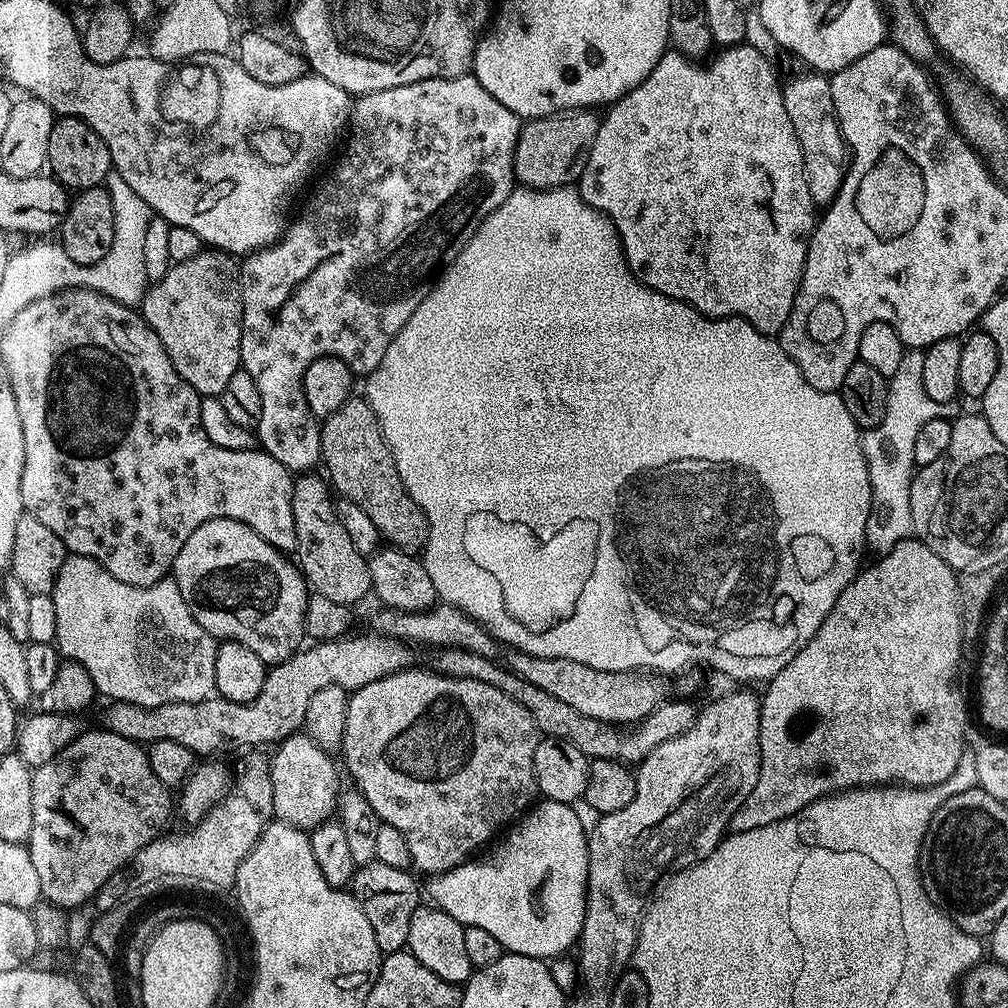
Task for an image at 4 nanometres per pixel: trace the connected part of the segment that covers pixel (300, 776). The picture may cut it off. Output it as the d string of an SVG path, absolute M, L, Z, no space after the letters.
M306 734L290 735L279 741L278 748L270 758L274 790L273 817L299 830L324 827L337 815L338 797L342 791L332 758Z

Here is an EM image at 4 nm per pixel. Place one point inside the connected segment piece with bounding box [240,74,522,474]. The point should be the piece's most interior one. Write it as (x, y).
(424, 165)

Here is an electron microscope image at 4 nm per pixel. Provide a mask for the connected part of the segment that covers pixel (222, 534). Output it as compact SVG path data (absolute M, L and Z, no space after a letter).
M218 518L217 520L207 520L205 524L198 526L198 530L194 530L194 534L190 534L190 538L186 538L182 550L178 550L178 558L172 563L171 575L175 579L178 590L182 590L182 598L186 602L190 614L198 622L198 626L202 626L217 641L233 640L242 646L250 646L250 650L254 650L254 654L258 654L258 658L262 658L265 665L275 666L283 662L283 660L290 659L306 640L304 619L308 610L310 589L307 580L304 578L303 571L293 561L292 565L288 559L289 557L281 552L279 548L270 546L270 542L266 542L266 538L254 534L254 530L250 530L250 526L246 526L237 520Z

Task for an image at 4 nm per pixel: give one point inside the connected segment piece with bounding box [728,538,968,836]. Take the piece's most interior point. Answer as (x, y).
(870, 698)

